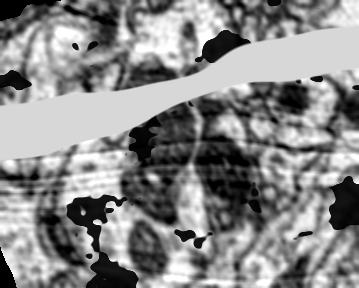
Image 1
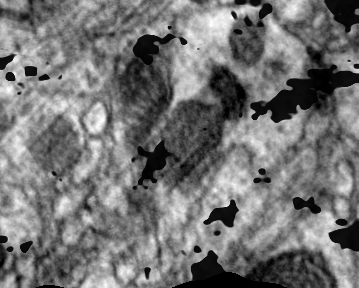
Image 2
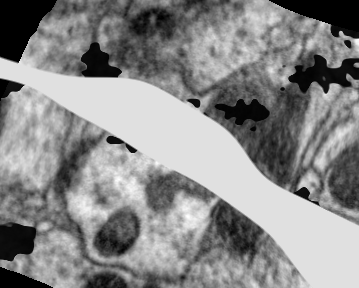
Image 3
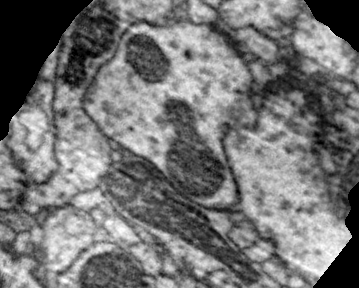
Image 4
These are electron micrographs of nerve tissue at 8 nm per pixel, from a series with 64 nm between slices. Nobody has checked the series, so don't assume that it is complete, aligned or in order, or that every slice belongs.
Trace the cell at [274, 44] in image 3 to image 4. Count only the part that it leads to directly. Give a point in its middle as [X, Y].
[264, 249]

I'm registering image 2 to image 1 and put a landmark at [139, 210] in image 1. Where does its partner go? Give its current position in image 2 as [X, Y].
[239, 79]

